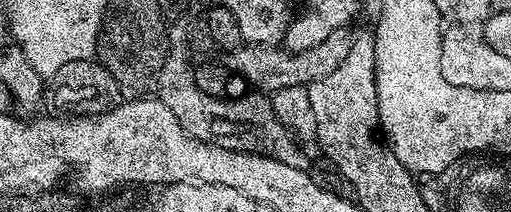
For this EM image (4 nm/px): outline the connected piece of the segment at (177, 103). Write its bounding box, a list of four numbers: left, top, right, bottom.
[156,37,308,169]

